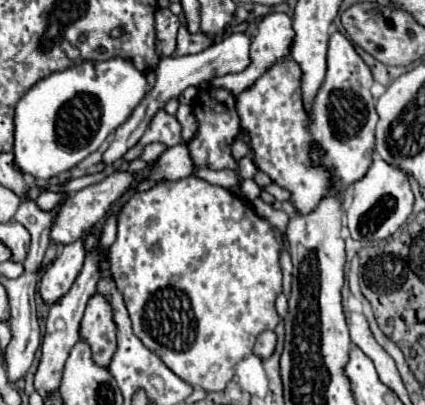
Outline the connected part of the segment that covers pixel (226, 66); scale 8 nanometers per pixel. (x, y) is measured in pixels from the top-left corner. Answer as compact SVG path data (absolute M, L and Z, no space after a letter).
M231 34L229 38L225 38L219 44L209 46L207 50L203 50L201 54L193 54L193 56L177 56L177 58L163 58L155 70L157 80L153 84L153 88L145 94L145 98L141 100L141 104L133 110L133 114L129 116L127 122L123 122L117 130L115 130L115 140L111 142L111 146L103 152L103 162L105 164L113 164L117 158L121 158L129 148L133 148L139 138L145 134L151 118L157 114L157 110L165 108L165 104L171 98L179 98L181 92L187 86L197 86L203 80L213 80L215 76L225 76L231 72L241 72L243 68L247 68L249 64L249 44L251 38L245 34Z

